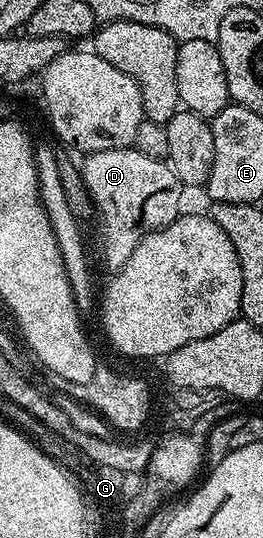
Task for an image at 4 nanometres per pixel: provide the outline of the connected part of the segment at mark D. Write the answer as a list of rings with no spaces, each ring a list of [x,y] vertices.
[[[134,148],[84,153],[82,158],[81,179],[97,211],[97,218],[99,214],[103,221],[103,262],[108,271],[114,272],[133,256],[133,248],[137,248],[146,234],[168,226],[179,217],[185,187],[166,161],[145,156]]]

